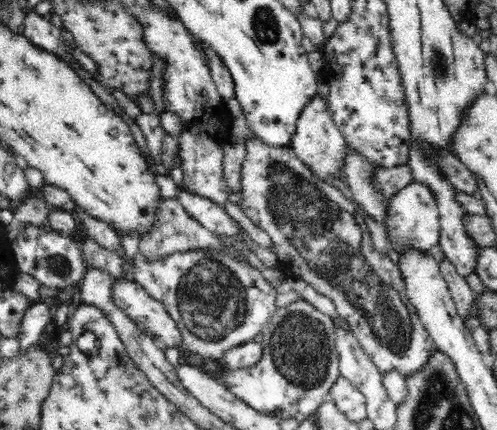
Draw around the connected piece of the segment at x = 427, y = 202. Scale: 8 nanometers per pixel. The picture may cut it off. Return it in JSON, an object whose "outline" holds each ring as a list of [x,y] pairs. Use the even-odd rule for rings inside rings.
{"outline":[[[412,182],[388,199],[382,224],[386,238],[390,241],[390,250],[400,254],[402,251],[414,249],[429,255],[429,250],[439,242],[440,225],[436,197],[425,184]]]}

